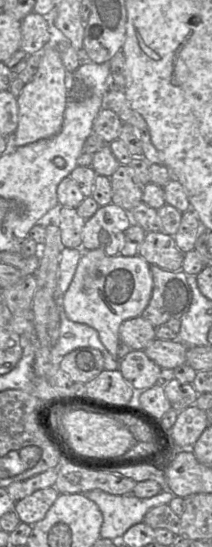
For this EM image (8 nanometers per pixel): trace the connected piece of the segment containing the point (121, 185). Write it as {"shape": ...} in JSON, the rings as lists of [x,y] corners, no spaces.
{"shape":[[[121,164],[110,176],[112,185],[112,203],[126,211],[131,211],[142,202],[142,185],[129,165]]]}

